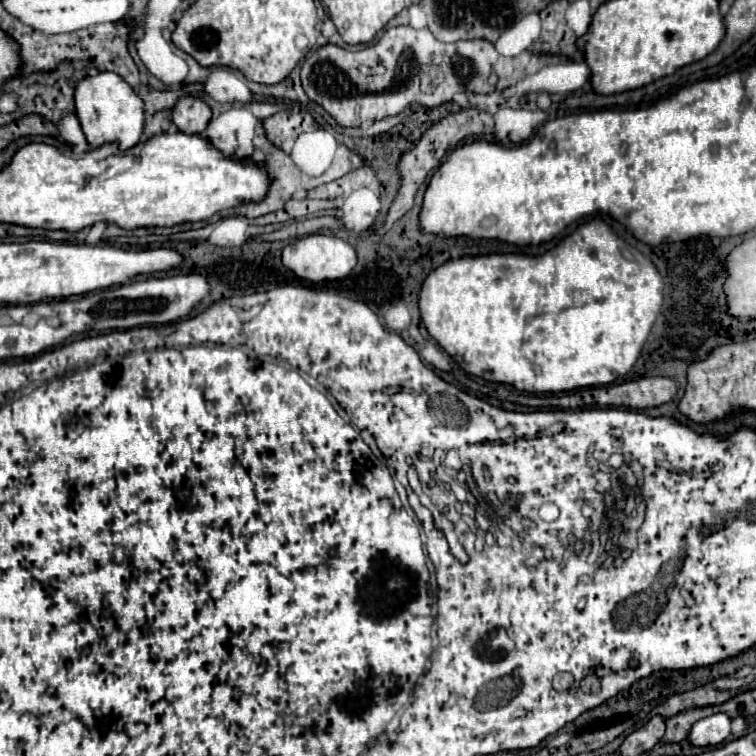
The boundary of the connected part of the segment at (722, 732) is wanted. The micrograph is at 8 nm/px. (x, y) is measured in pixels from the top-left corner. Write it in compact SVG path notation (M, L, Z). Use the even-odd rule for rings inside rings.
M722 712L702 718L692 726L688 740L694 746L716 746L716 744L724 742L726 738L730 738L730 734L732 734L730 722L732 722L732 718Z

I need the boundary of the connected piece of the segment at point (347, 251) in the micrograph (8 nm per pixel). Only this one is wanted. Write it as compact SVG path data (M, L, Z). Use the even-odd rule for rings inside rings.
M312 234L312 236L304 236L304 238L288 244L282 252L282 262L298 278L304 278L310 282L324 282L324 280L346 278L352 272L352 268L356 266L358 256L356 256L356 250L342 238L326 236L326 234Z

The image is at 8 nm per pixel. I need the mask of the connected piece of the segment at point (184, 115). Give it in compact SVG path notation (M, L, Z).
M184 96L178 98L178 102L170 110L170 116L180 132L204 132L212 118L212 110L200 98Z

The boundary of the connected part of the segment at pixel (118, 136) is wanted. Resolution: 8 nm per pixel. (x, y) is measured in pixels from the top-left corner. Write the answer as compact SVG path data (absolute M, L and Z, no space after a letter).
M98 72L96 76L86 76L78 82L74 100L76 116L90 146L98 148L102 144L118 142L120 150L128 150L138 144L144 126L144 104L122 76L116 72Z

